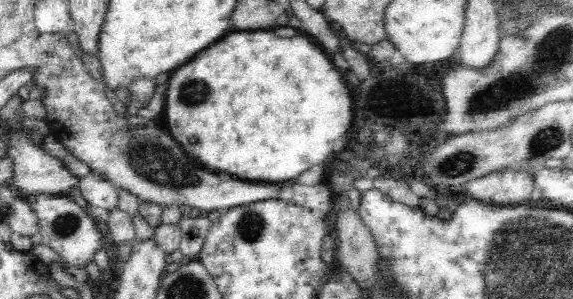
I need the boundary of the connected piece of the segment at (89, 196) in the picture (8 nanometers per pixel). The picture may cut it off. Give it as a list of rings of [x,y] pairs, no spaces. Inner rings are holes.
[[[86,175],[78,179],[78,185],[84,203],[102,207],[107,211],[117,208],[119,199],[118,188],[111,182]]]

